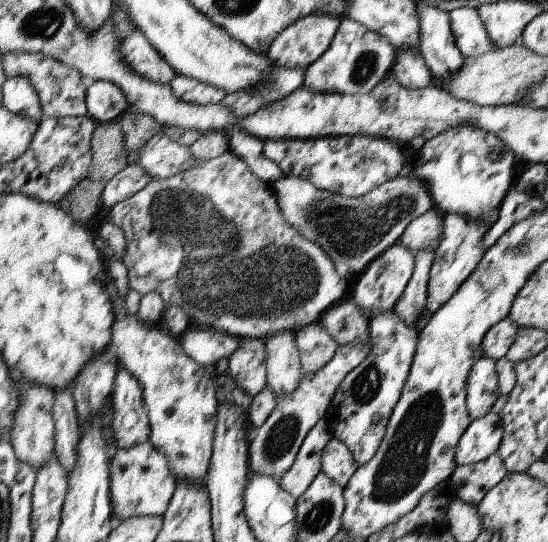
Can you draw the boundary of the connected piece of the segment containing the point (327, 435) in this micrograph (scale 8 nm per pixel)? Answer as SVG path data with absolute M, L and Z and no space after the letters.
M322 417L303 440L289 471L280 479L280 486L295 499L311 485L313 478L322 470L321 452L332 438L327 420Z

